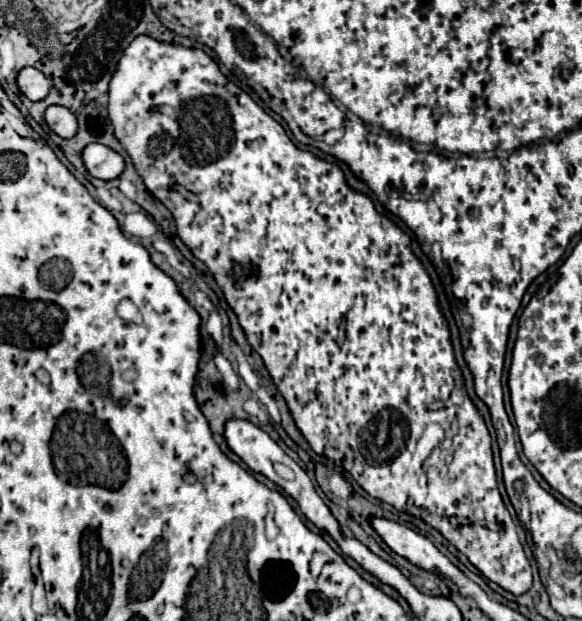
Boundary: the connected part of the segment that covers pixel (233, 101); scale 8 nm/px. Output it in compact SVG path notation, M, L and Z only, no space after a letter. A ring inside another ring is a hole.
M148 35L136 37L130 47L124 51L122 59L118 61L118 69L112 75L110 81L110 103L108 113L114 125L114 135L122 143L122 147L128 151L138 175L142 177L144 185L150 189L154 197L158 197L174 215L176 229L180 239L190 247L194 257L204 261L208 269L212 271L214 279L218 281L218 287L222 289L228 305L238 315L238 321L248 337L248 343L254 347L254 351L264 359L264 365L268 373L272 375L278 391L284 395L294 421L310 447L318 453L334 461L338 467L346 469L358 485L372 495L374 499L380 499L384 503L394 505L398 511L410 513L414 517L420 517L430 527L438 529L460 553L464 553L470 563L486 575L490 581L498 583L502 589L522 595L532 587L532 569L524 555L523 545L518 539L516 525L504 507L504 501L500 497L498 485L496 485L496 471L492 461L492 439L488 435L486 423L480 417L474 403L468 399L462 383L462 373L454 359L454 349L450 343L450 331L444 315L440 313L436 291L430 283L428 273L424 271L422 263L414 257L410 249L410 237L398 229L390 219L380 215L372 201L366 195L360 195L352 191L346 185L346 179L338 165L332 165L328 161L322 161L314 157L308 151L300 151L286 135L282 125L276 125L276 121L264 113L248 93L244 93L240 87L230 83L218 69L218 65L202 51L202 49L184 49L180 45L172 43L160 43ZM452 421L458 425L458 435L452 439L452 461L446 465L446 477L438 473L430 473L426 477L426 483L420 481L420 477L410 473L408 461L416 449L416 441L420 439L422 431L430 423L442 423L446 429Z

